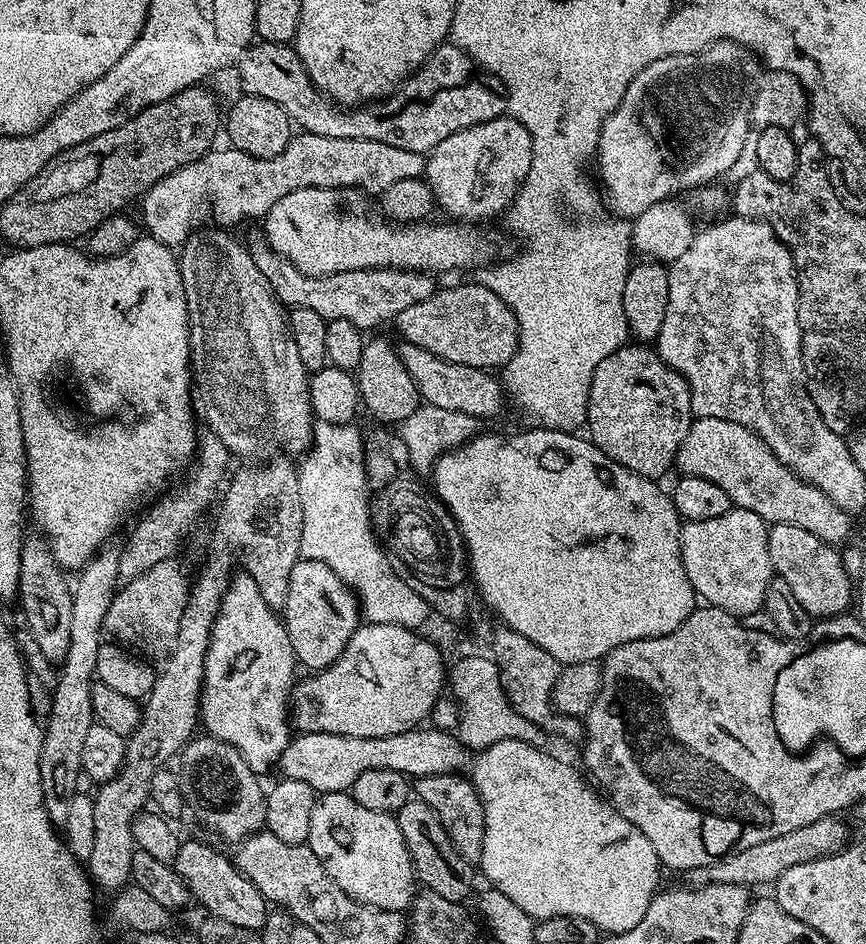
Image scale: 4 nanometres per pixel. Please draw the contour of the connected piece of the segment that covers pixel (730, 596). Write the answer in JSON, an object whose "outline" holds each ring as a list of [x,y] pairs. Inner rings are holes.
{"outline":[[[733,507],[718,518],[689,520],[680,529],[680,561],[690,578],[692,589],[701,601],[711,607],[731,612],[737,618],[748,618],[751,612],[760,612],[764,596],[774,580],[774,569],[768,549],[769,525],[758,514],[745,508]]]}

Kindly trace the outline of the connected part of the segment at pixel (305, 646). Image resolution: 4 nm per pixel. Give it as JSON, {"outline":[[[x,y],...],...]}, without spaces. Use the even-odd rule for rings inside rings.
{"outline":[[[301,558],[296,561],[294,570],[290,570],[282,619],[297,661],[303,667],[305,664],[308,670],[319,670],[328,668],[340,657],[361,623],[362,615],[356,593],[344,584],[330,566]]]}

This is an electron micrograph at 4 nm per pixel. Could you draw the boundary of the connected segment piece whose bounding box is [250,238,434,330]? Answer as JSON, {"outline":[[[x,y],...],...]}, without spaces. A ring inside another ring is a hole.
{"outline":[[[257,238],[250,244],[250,251],[258,270],[272,287],[272,295],[281,305],[303,308],[305,313],[321,316],[321,321],[346,318],[362,330],[375,324],[384,324],[396,317],[406,306],[422,302],[434,291],[433,277],[427,272],[409,272],[406,268],[363,268],[346,270],[329,276],[311,276],[298,270],[286,258],[282,258],[268,247],[263,239]]]}

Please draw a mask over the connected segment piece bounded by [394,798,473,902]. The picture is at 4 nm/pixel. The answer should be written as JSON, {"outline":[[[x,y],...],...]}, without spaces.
{"outline":[[[409,798],[394,815],[408,847],[417,881],[427,891],[442,894],[442,898],[463,901],[463,896],[472,888],[473,865],[456,849],[454,842],[450,842],[442,822],[438,822],[438,814],[434,814],[434,810],[419,798]]]}

